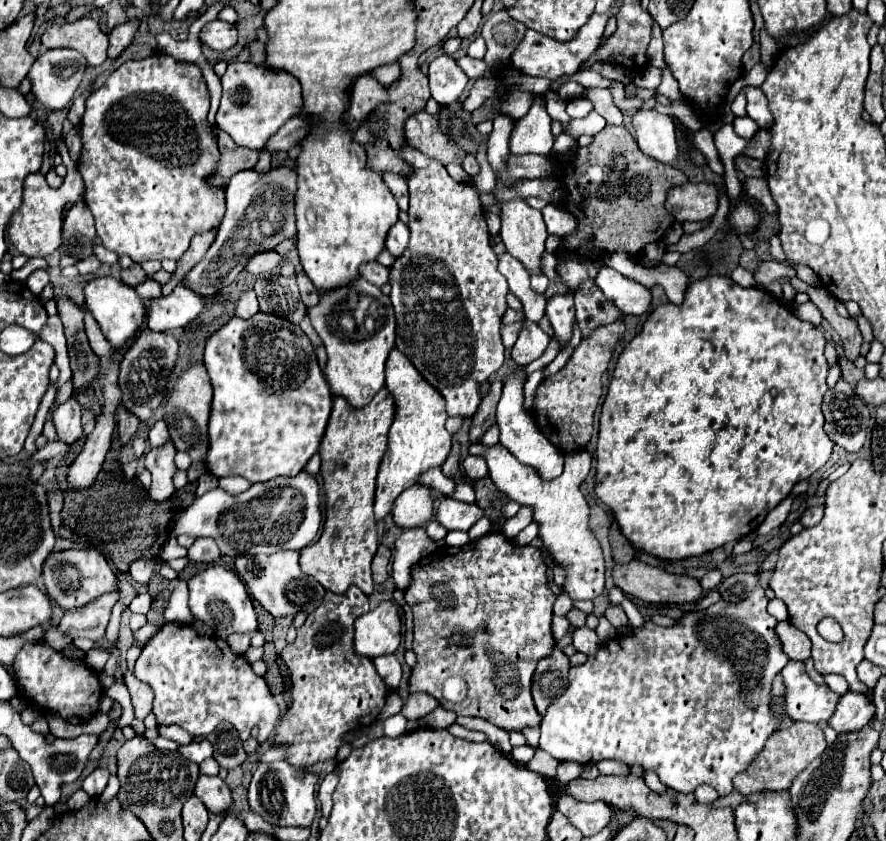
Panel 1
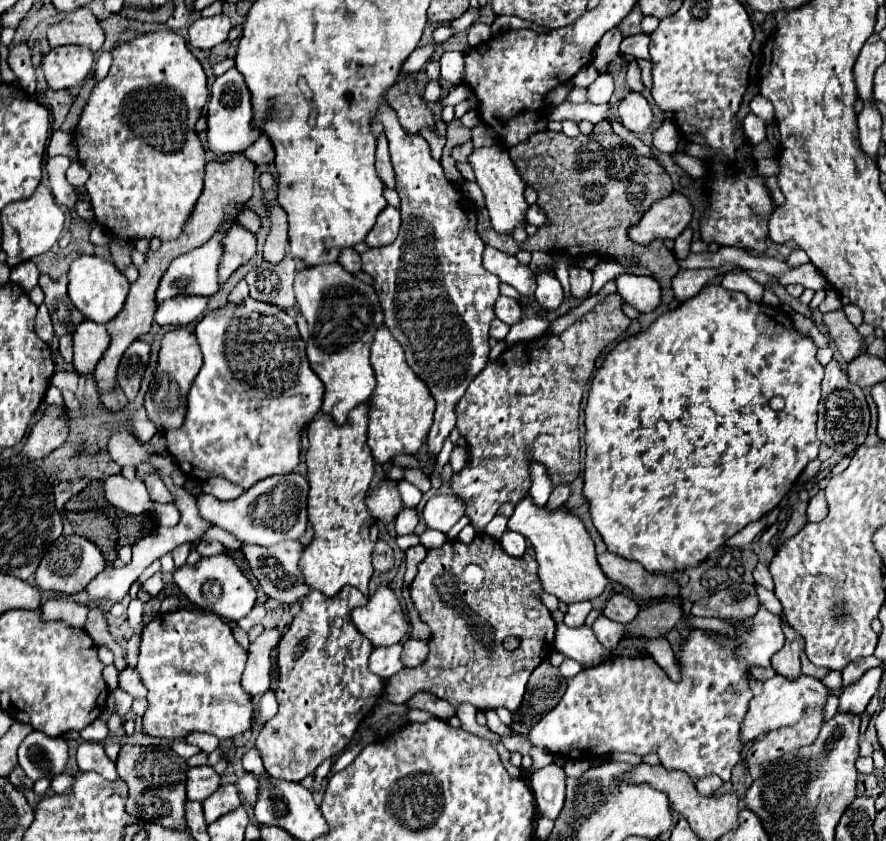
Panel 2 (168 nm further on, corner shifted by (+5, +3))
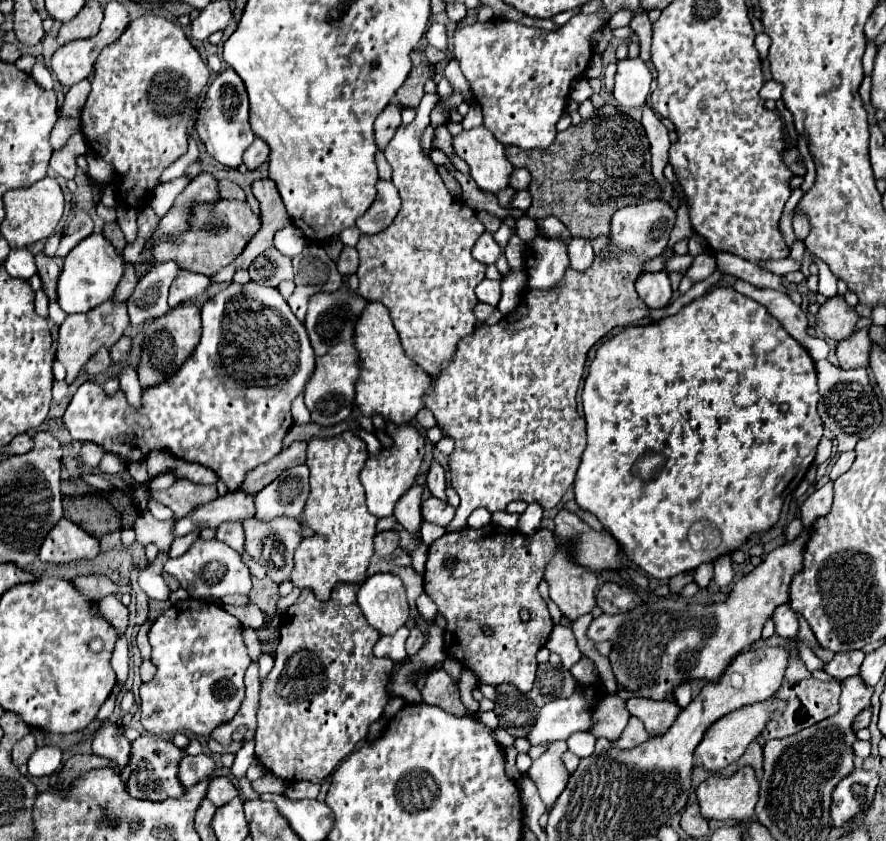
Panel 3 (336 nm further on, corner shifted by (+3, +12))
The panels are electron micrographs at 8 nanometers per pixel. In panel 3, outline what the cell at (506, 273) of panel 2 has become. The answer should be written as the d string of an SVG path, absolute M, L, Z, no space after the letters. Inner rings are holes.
M483 233L483 235L477 239L471 255L473 255L477 261L481 261L481 263L491 265L491 263L497 261L499 253L501 253L501 249L499 249L497 241L493 239L493 235L491 235L491 233Z

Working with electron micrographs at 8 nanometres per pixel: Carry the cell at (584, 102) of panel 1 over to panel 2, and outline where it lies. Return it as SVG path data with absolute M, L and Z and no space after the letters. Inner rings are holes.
M601 74L591 86L587 86L587 102L589 104L605 104L613 94L613 76Z

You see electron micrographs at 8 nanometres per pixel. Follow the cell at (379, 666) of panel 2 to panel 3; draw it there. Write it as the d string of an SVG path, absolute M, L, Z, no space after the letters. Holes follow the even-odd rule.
M401 627L391 635L381 635L381 639L375 645L375 655L377 657L389 657L395 663L403 663L407 659L407 653L405 653L407 635L409 635L407 627Z

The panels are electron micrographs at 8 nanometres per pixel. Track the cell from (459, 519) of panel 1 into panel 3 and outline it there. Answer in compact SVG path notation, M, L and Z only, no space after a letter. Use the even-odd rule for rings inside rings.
M429 497L421 505L421 515L425 521L447 527L447 523L453 519L455 509L449 503L441 503L437 497Z

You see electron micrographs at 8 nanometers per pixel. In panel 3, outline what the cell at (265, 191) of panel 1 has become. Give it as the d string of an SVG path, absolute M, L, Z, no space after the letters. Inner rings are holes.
M163 263L161 267L149 271L149 275L139 279L133 295L127 299L129 325L145 323L169 311L167 293L169 285L177 277L177 271L177 263Z

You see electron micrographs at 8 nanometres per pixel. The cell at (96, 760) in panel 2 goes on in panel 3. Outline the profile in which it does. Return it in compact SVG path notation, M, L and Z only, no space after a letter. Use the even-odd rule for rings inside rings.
M103 721L91 741L95 755L109 757L117 765L127 765L131 759L131 741L123 735L123 729L113 721Z

